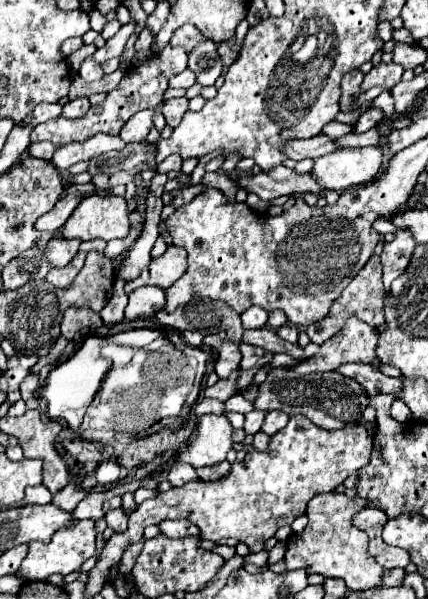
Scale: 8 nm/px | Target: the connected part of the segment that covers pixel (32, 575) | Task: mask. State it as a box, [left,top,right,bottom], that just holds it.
[20,519,96,581]

